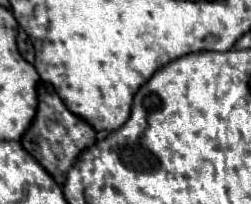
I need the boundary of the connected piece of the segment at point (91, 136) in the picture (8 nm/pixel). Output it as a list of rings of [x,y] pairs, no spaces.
[[[40,83],[36,117],[34,117],[32,125],[28,127],[28,131],[22,135],[20,143],[54,177],[54,181],[58,185],[64,185],[66,171],[72,167],[72,163],[76,161],[80,151],[94,145],[94,139],[96,139],[94,127],[90,123],[86,123],[84,119],[80,119],[78,115],[74,115],[72,111],[68,111],[68,107],[60,101],[60,97],[56,95],[52,85]]]

